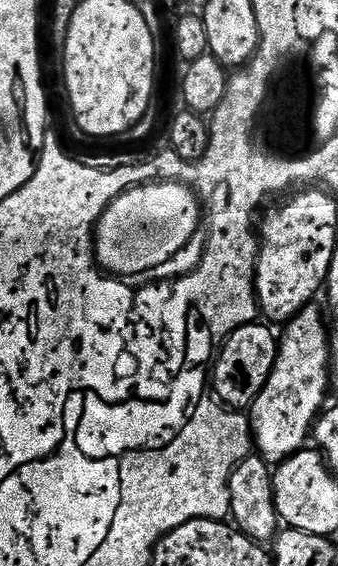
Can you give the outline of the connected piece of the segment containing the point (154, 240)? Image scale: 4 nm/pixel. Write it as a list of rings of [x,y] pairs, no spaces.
[[[176,181],[138,185],[118,195],[96,225],[94,240],[100,268],[112,265],[113,272],[120,265],[136,265],[136,269],[144,269],[144,265],[168,257],[172,249],[188,245],[200,229],[200,203],[196,189]]]

